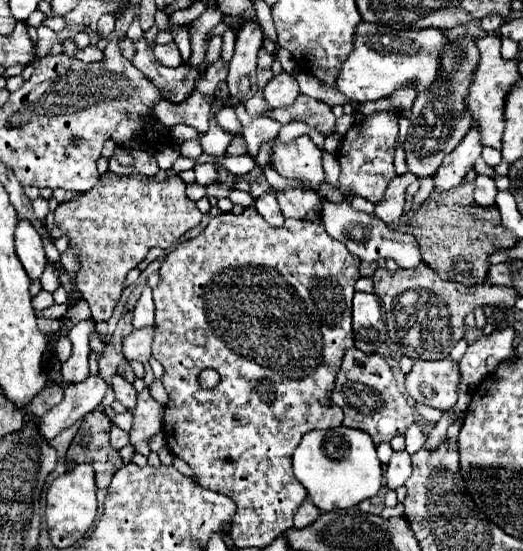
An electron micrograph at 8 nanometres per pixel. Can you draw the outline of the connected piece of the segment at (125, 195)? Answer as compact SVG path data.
M107 171L91 191L61 203L55 211L55 223L69 237L69 249L79 257L75 281L83 299L89 303L93 321L111 319L127 271L137 267L151 247L171 249L201 219L201 211L185 195L185 181L177 175L169 175L165 181L153 181L153 177L143 173L117 175Z

